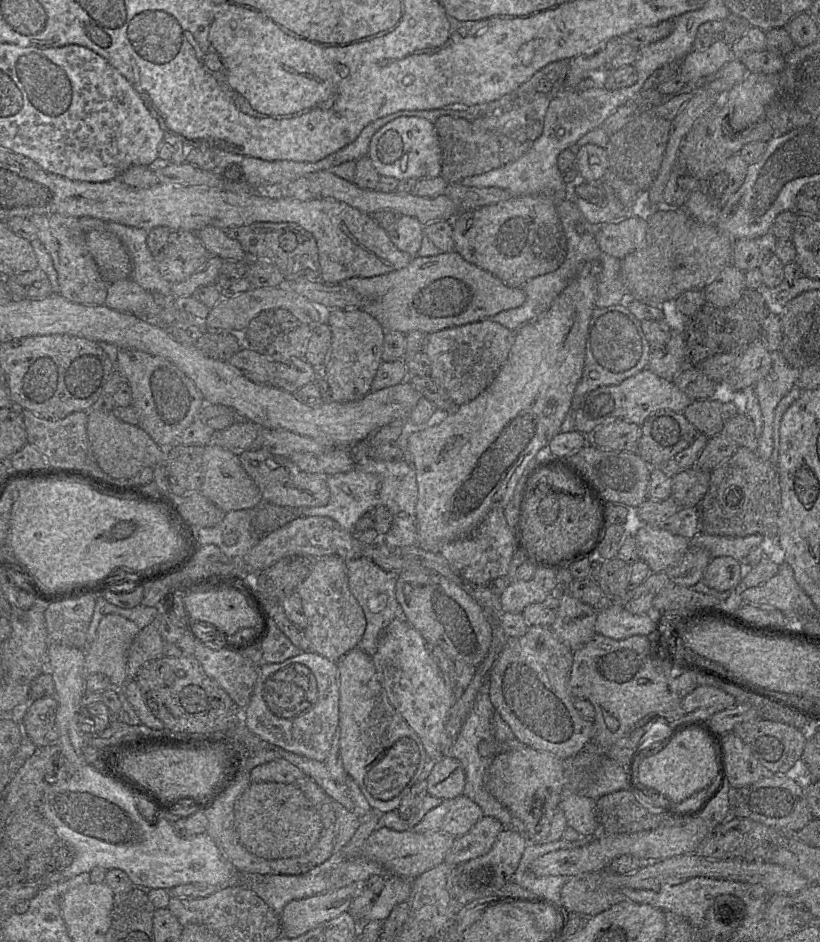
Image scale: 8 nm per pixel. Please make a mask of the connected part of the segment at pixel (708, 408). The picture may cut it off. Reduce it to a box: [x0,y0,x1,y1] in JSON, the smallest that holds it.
[683,398,723,438]

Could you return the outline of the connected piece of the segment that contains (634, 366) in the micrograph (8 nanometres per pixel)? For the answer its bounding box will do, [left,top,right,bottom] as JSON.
[572,303,651,409]

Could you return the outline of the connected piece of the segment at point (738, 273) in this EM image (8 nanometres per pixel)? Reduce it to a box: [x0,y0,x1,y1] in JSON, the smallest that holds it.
[703,264,744,308]

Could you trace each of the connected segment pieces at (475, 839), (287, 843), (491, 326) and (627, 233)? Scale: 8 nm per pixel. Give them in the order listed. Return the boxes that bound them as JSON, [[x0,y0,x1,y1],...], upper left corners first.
[[444,815,503,865],[234,783,320,860],[424,319,514,406],[595,216,647,259]]

